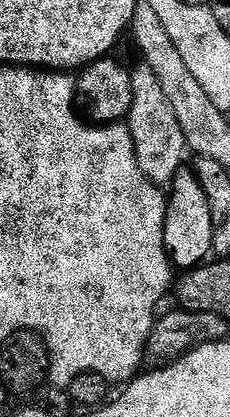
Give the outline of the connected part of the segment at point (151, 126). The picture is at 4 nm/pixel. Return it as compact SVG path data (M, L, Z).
M146 65L132 68L131 89L133 100L127 116L127 126L133 138L133 148L137 154L139 169L152 183L172 184L176 175L186 166L187 148L179 118L176 117L170 101L167 101L167 96L159 85L159 79Z

